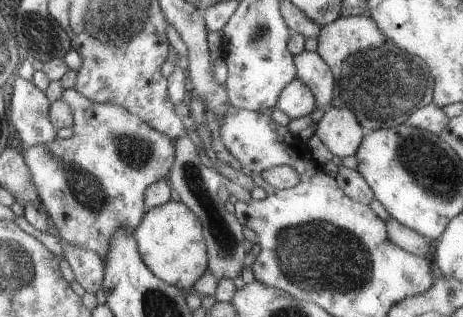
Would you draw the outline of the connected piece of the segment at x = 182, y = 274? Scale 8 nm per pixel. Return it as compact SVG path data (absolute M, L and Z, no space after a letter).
M169 200L149 209L136 227L134 236L145 265L159 279L187 293L193 291L194 283L208 270L208 247L201 221L181 200Z

